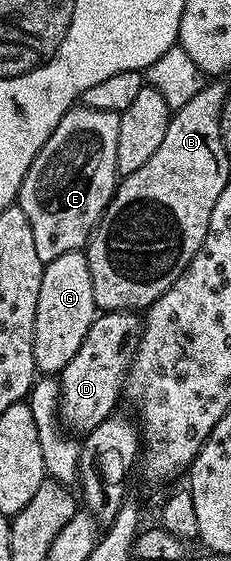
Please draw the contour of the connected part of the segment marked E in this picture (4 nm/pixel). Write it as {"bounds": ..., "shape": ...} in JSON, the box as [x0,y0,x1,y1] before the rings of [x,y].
{"bounds":[16,104,120,264],"shape":[[[78,104],[62,117],[60,124],[56,124],[56,132],[48,136],[44,148],[40,148],[36,160],[32,160],[24,176],[24,184],[18,193],[16,205],[24,212],[24,216],[28,216],[28,224],[32,224],[32,237],[36,240],[36,256],[40,256],[43,264],[56,260],[56,256],[64,256],[64,252],[82,250],[90,241],[95,226],[114,198],[115,190],[118,189],[120,175],[116,143],[119,140],[119,114]]]}

